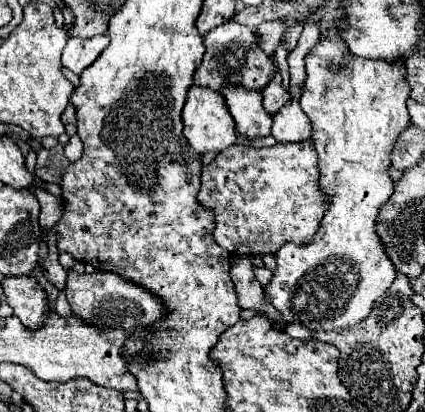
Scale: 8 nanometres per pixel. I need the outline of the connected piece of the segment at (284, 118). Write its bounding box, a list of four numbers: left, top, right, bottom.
[272,98,310,142]

